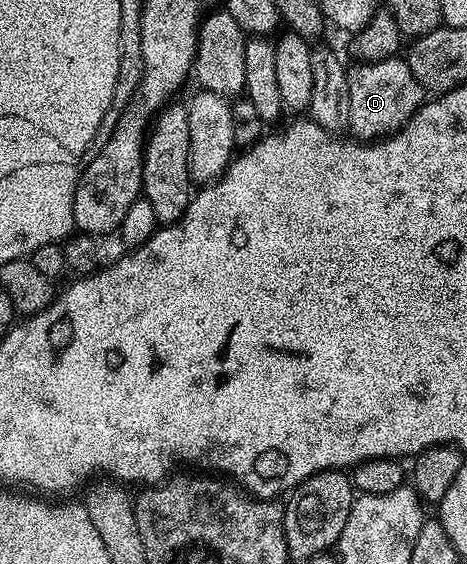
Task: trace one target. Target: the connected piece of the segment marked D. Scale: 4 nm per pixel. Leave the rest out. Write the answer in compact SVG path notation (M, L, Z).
M404 58L380 59L374 63L354 62L348 68L347 84L350 90L351 113L348 130L358 140L376 141L399 131L401 126L427 102L427 92L419 81L415 81L415 73L411 73L408 62Z

